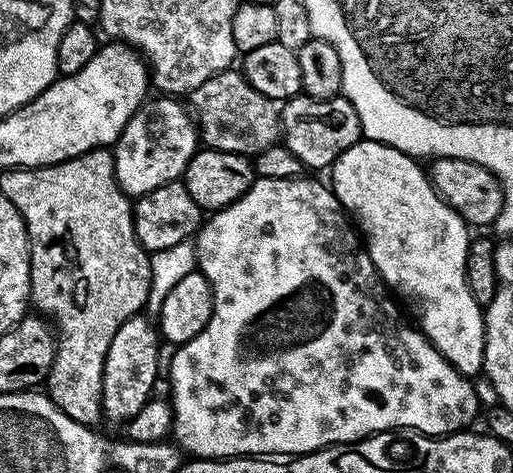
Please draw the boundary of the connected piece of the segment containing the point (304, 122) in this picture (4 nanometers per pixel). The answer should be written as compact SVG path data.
M343 96L334 98L289 98L280 106L282 144L301 161L309 171L331 167L337 156L361 141L358 112Z

